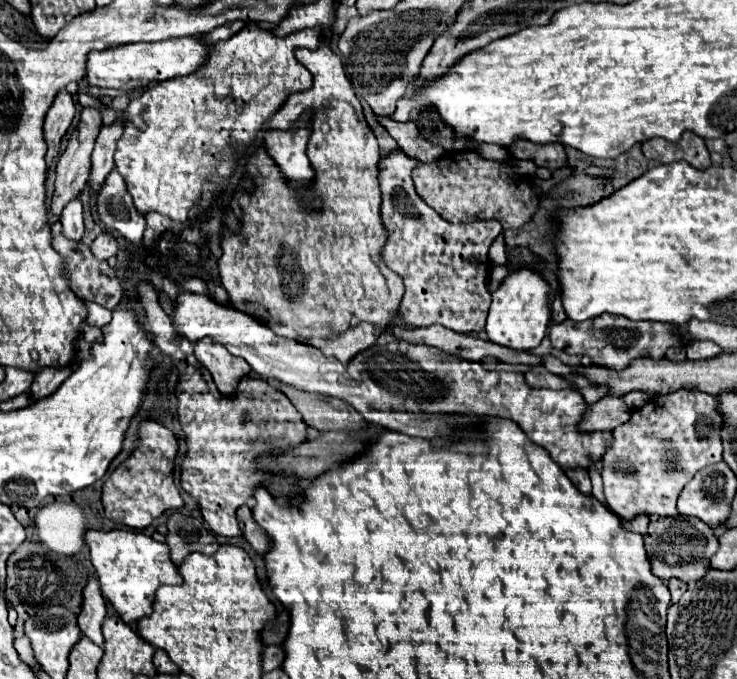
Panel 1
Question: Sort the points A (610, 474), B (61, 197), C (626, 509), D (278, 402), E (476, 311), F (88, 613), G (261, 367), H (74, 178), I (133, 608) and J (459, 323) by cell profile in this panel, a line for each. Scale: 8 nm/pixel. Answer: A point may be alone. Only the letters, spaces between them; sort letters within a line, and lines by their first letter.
A C
B H
D
E J
F
G
I

